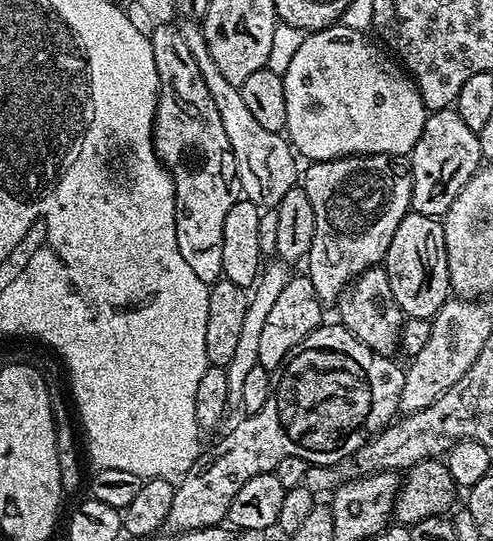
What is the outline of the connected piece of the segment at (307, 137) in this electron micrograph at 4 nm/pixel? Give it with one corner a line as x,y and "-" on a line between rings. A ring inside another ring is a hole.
335,24
326,30
315,30
307,33
302,39
300,48
296,48
296,56
292,56
292,64
288,64
286,70
281,71
282,83
284,84
284,100
288,104
288,120
286,121
285,133
288,141
301,157
306,157
310,162
327,162
333,158
348,158
359,154
388,154
391,156
406,156
413,150
416,140
424,132
427,109
422,103
422,97
418,87
414,85
405,69
385,49
380,50
366,39
367,35
361,30
353,30
345,24

